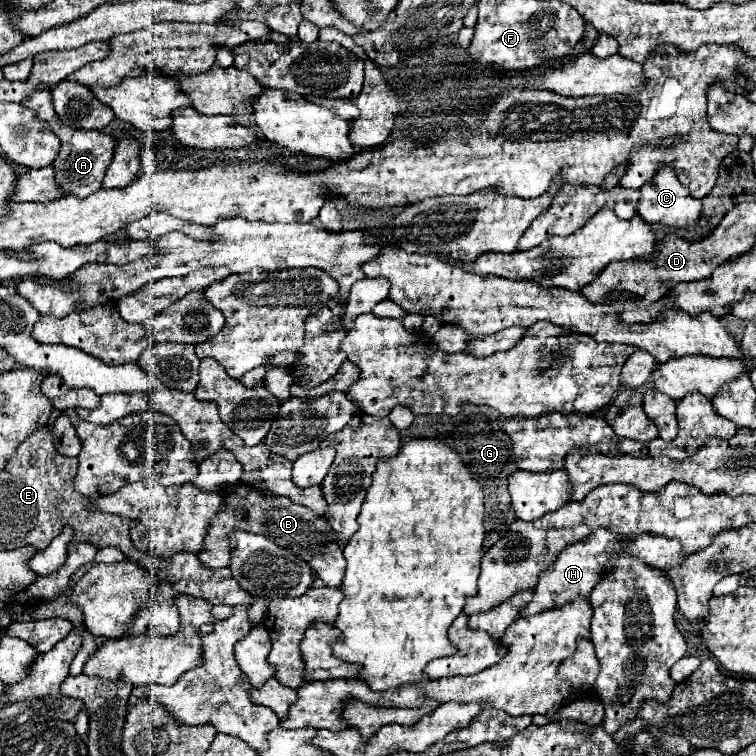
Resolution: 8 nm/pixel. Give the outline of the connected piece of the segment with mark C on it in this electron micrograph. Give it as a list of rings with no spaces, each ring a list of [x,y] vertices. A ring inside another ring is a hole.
[[[662,166],[656,170],[656,176],[652,176],[650,182],[646,182],[640,188],[640,200],[638,200],[638,214],[646,218],[648,224],[664,224],[664,226],[688,226],[696,224],[700,218],[702,204],[696,198],[690,198],[688,188],[676,178],[676,172],[672,166]]]

